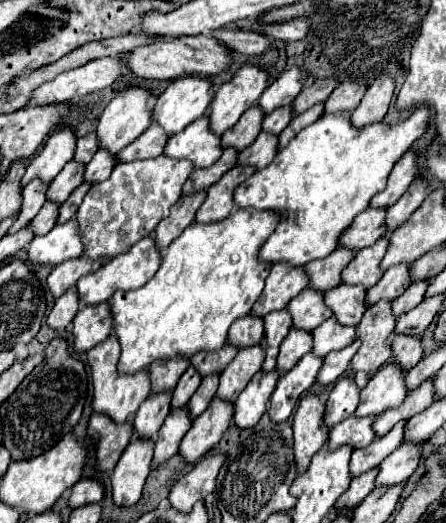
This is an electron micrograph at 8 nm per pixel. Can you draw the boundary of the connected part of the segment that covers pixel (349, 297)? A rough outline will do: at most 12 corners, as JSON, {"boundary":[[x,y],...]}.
{"boundary":[[347,283],[327,291],[325,305],[341,325],[365,313],[363,287]]}

